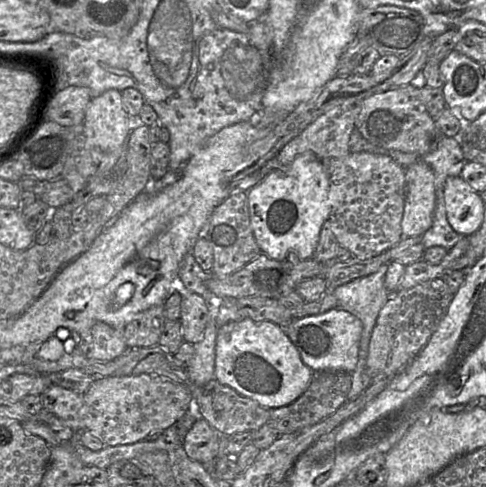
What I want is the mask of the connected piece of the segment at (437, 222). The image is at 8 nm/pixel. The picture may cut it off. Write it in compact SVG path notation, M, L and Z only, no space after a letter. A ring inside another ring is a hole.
M438 190L437 203L433 214L432 226L422 235L425 249L442 246L450 250L460 240L459 235L449 224L446 216L444 192Z

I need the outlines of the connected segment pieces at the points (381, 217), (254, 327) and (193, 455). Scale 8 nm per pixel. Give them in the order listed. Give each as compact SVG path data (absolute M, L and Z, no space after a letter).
M350 152L343 158L328 161L327 172L330 176L329 221L331 230L340 246L349 250L353 256L365 259L380 255L396 246L404 238L401 229L406 196L406 171L404 167L388 155Z
M244 318L218 328L214 379L267 409L295 401L307 389L313 374L303 363L285 328L273 322Z
M203 418L197 419L183 440L183 450L192 460L206 462L218 455L221 433Z

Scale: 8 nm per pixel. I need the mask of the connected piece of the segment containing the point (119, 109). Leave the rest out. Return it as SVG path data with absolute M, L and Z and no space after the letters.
M109 89L92 98L85 111L83 127L90 147L112 152L123 146L130 130L129 116L123 108L121 92Z

